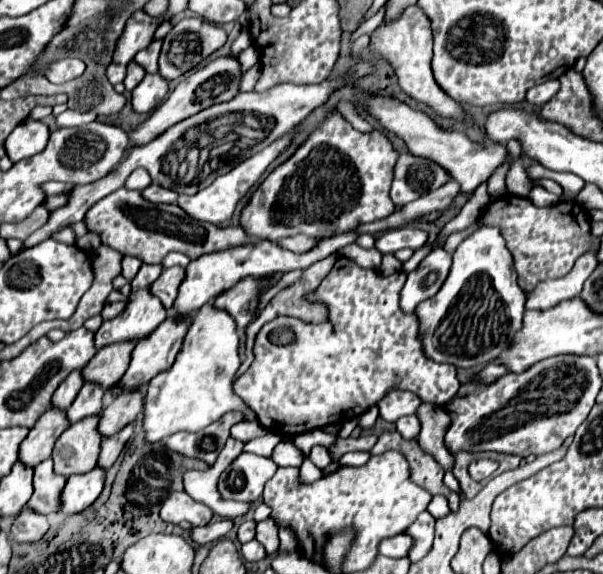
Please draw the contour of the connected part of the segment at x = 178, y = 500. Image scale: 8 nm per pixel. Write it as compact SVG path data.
M182 491L182 493L172 493L164 499L160 517L176 525L182 521L188 521L192 527L204 527L206 523L210 523L212 511Z

